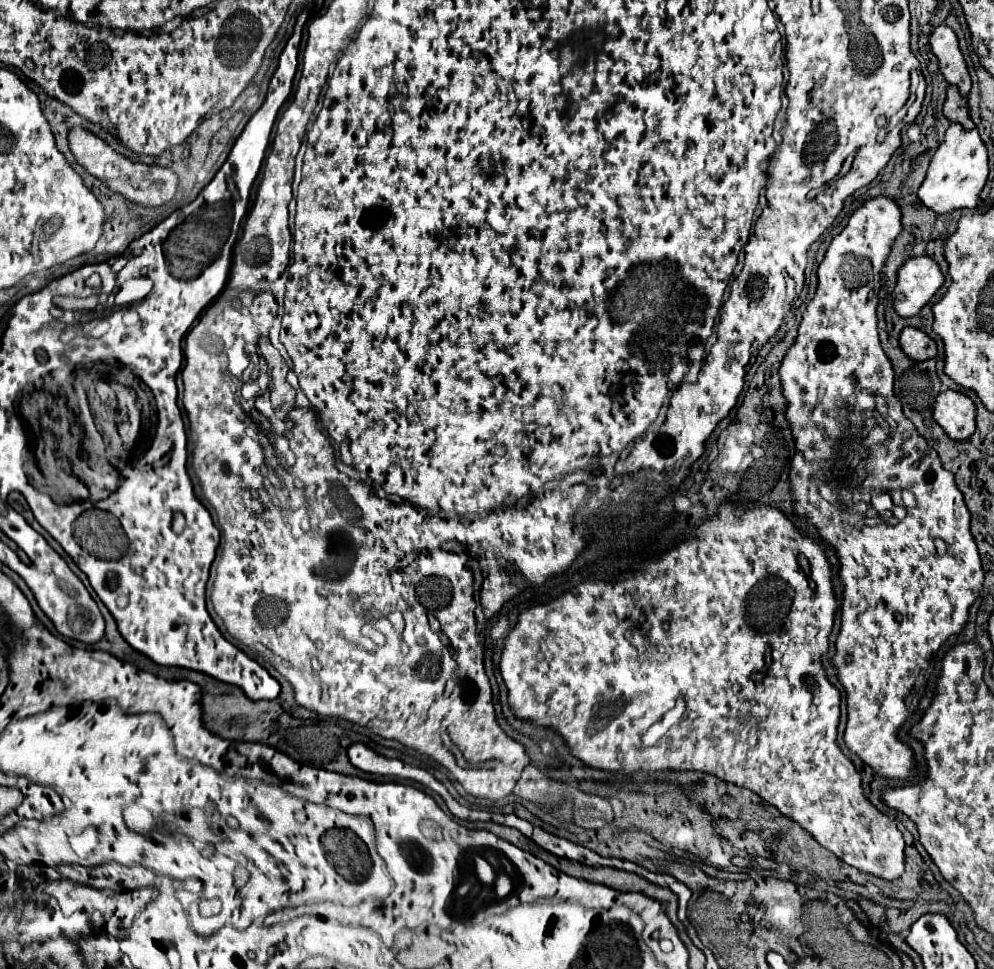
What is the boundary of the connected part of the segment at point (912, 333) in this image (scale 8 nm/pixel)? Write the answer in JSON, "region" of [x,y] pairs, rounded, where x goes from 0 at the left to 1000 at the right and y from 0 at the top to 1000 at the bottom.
{"region":[[[910,337],[906,342],[904,356],[908,364],[921,373],[933,373],[943,366],[941,352],[935,346],[931,346],[927,340],[921,340],[921,337]]]}

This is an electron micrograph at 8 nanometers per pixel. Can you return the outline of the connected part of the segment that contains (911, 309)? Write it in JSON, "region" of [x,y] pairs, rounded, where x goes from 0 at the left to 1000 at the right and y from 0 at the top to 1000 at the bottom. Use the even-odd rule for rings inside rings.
{"region":[[[916,265],[902,280],[902,292],[898,298],[898,317],[906,327],[923,325],[935,309],[949,294],[945,273],[933,265]]]}

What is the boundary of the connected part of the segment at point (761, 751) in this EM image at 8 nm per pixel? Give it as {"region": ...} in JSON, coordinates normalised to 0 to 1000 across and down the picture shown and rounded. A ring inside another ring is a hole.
{"region":[[[735,517],[727,519],[717,534],[711,534],[703,544],[695,544],[693,550],[675,567],[663,573],[661,578],[647,578],[642,585],[629,591],[625,590],[623,596],[617,600],[594,598],[566,612],[560,618],[554,618],[550,622],[536,624],[532,628],[526,628],[520,635],[518,647],[512,651],[502,692],[512,713],[512,730],[516,738],[524,744],[532,744],[540,750],[550,750],[558,756],[562,756],[572,771],[574,779],[587,785],[591,792],[607,794],[607,796],[625,796],[625,798],[637,798],[637,796],[707,796],[713,800],[719,800],[731,808],[752,812],[758,818],[762,818],[766,825],[770,825],[774,831],[782,833],[790,843],[804,849],[812,860],[816,860],[824,872],[834,876],[840,884],[844,884],[848,891],[898,909],[906,905],[908,891],[910,891],[910,868],[908,862],[902,858],[900,849],[894,847],[892,841],[882,837],[868,820],[866,816],[866,802],[860,796],[854,781],[848,779],[848,775],[842,769],[842,746],[844,746],[844,713],[834,705],[830,688],[828,688],[828,676],[834,672],[834,653],[838,649],[840,631],[842,631],[842,618],[836,602],[838,589],[836,581],[830,575],[830,569],[824,560],[820,560],[814,552],[806,550],[790,531],[786,525],[778,521],[766,521],[766,523],[749,523],[749,521],[737,521]],[[639,645],[645,645],[645,649],[639,649]],[[687,719],[691,725],[699,723],[699,742],[691,742],[679,752],[671,756],[667,767],[663,771],[647,771],[645,759],[663,744],[671,736],[671,732],[677,732],[681,721]]]}

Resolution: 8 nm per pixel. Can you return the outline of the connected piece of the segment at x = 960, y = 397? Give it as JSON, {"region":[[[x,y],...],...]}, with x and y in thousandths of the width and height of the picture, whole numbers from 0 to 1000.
{"region":[[[949,404],[941,410],[939,432],[957,453],[975,453],[981,445],[981,418],[969,406]]]}

